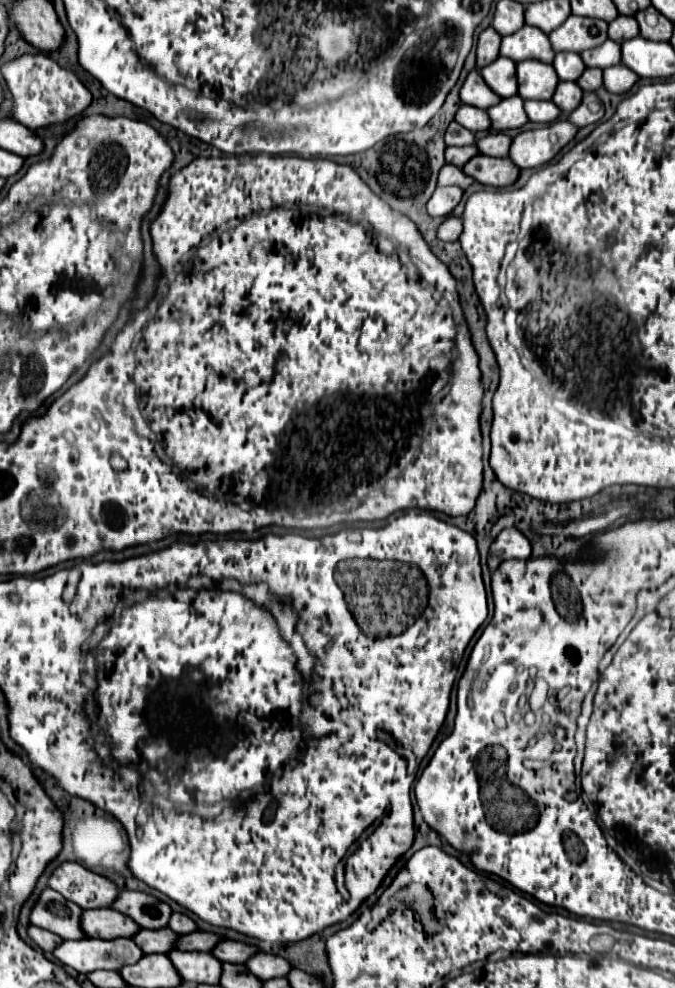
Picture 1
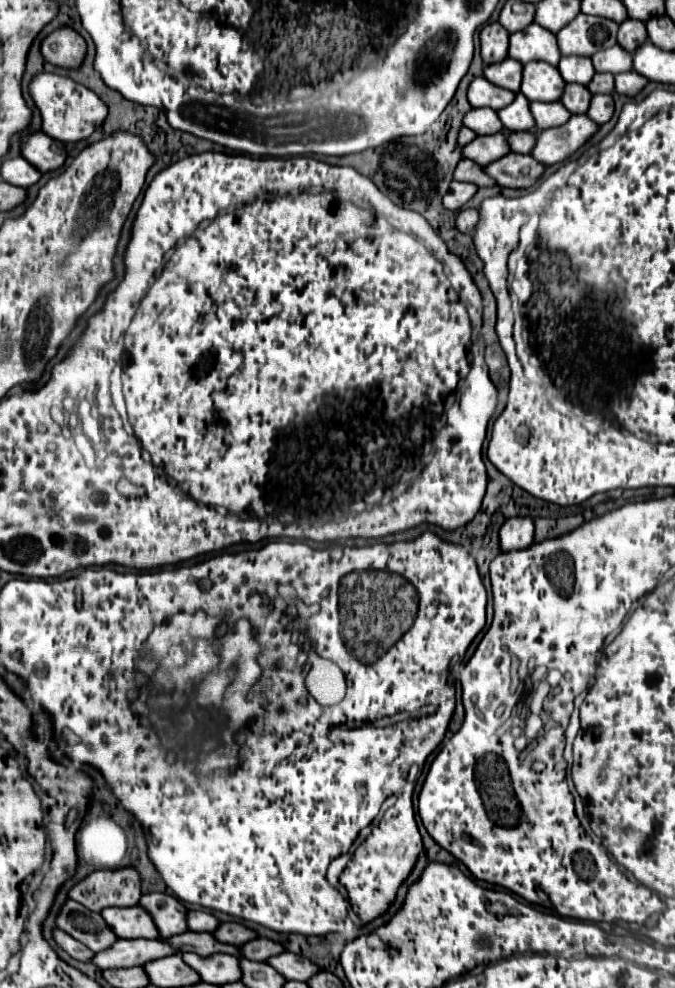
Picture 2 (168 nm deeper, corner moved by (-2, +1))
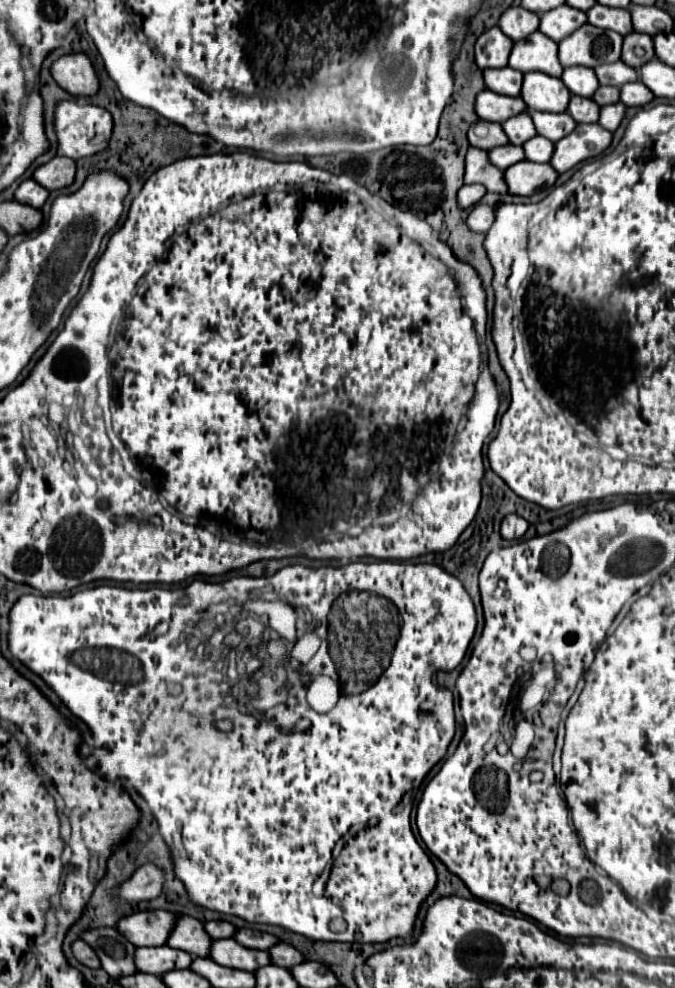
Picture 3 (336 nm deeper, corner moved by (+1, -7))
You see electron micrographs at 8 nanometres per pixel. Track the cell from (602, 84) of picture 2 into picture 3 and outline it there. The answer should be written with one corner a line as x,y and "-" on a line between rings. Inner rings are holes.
600,86
592,98
594,102
598,102
600,106
606,106
606,104
616,104
620,102
620,88
614,88
614,86

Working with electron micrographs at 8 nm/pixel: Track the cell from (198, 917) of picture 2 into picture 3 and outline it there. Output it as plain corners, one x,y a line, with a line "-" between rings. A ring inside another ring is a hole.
212,920
212,922
206,922
206,932
208,932
214,940
220,940
220,938
232,938
234,932
236,932
236,926
230,924
230,922

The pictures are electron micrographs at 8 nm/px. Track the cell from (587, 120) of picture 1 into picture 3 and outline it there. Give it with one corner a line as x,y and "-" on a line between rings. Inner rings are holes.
622,102
610,104
610,106
602,106
602,110
600,110
600,122
598,124
602,124
606,130
614,132
620,126
624,114
626,114
626,106

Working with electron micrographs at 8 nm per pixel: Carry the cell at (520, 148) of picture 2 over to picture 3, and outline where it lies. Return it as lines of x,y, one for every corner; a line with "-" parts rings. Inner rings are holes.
534,136
524,144
526,160
530,162
550,162
550,156
554,154
554,142
544,136

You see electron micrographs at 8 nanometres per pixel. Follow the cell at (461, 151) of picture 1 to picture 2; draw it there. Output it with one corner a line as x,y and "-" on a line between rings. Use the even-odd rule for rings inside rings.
501,132
491,134
491,136
477,136
473,142
469,142
467,146
461,148
463,158
469,158
475,164
483,164
483,166
505,156
507,152
509,152
507,136

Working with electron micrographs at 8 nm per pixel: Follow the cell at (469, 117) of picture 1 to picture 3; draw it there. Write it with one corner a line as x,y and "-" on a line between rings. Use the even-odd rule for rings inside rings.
480,120
478,124
474,124
468,130
468,140
470,140
472,146
476,146
480,150
486,150
486,152
494,146
504,146
508,142
500,124
484,122
484,120

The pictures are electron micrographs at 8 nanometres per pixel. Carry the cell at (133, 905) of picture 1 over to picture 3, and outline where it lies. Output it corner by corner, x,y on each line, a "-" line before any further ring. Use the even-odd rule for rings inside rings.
180,916
168,938
170,948
184,950
196,958
208,958
210,944
212,944
212,938
204,930
204,922
192,916

